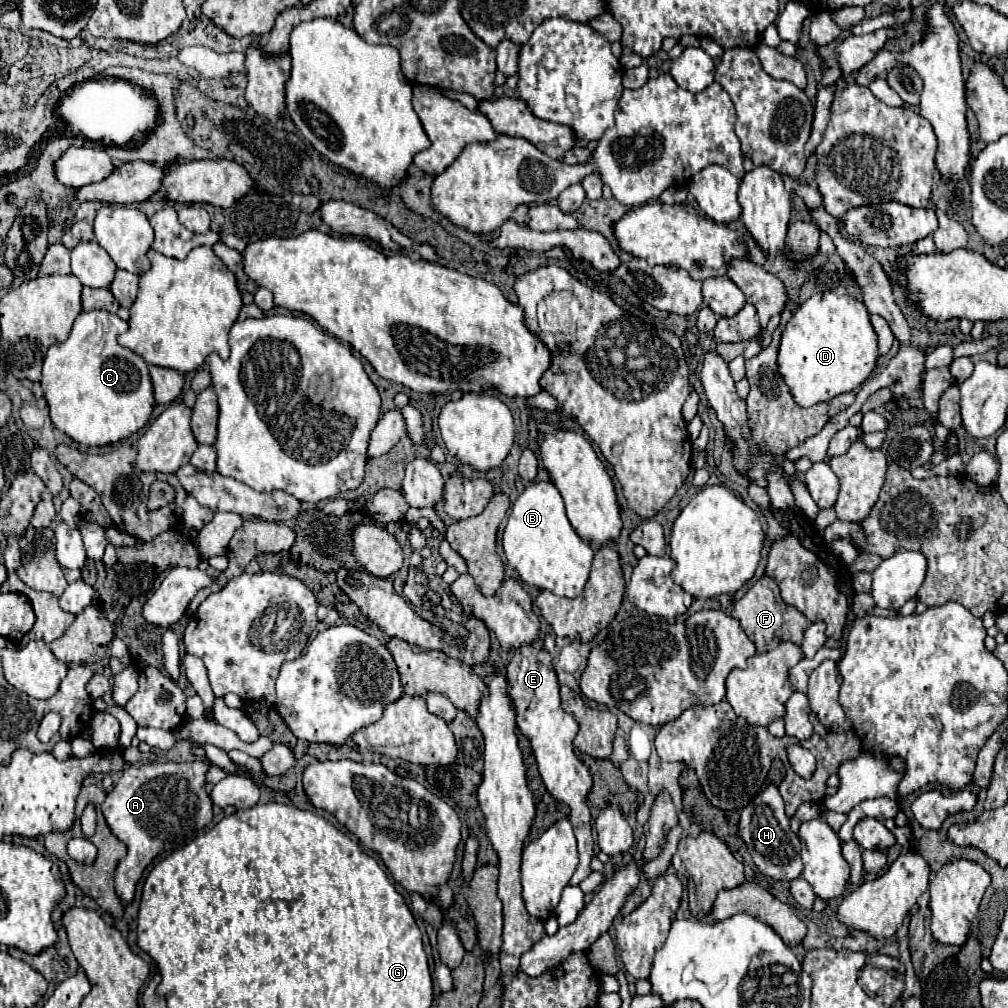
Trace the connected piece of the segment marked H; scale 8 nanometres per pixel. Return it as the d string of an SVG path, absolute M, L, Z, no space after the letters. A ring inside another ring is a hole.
M768 785L748 807L740 813L740 837L746 843L756 869L774 881L792 881L800 877L804 865L800 859L800 839L790 831L790 821L784 813L784 801L776 785Z

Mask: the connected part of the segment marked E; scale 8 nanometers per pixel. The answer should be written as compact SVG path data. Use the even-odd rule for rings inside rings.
M522 645L510 659L506 667L506 679L510 685L510 701L516 713L516 725L522 731L522 735L530 741L538 771L542 777L542 783L546 785L548 793L558 801L570 807L570 823L574 827L576 839L578 839L578 853L580 853L580 865L576 873L570 879L570 885L578 885L582 879L586 879L592 869L590 861L594 857L594 841L592 841L592 817L590 809L586 805L586 797L592 789L592 777L588 767L576 757L574 753L574 737L578 733L578 723L572 715L568 715L560 707L560 685L556 671L552 667L552 655L544 649L536 649L534 645Z

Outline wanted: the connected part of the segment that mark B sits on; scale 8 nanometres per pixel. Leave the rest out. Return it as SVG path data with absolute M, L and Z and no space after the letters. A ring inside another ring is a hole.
M544 481L526 487L514 501L502 535L502 549L508 565L520 575L522 583L560 597L576 597L584 591L594 557L592 545L584 543L572 529L562 495L552 483Z

